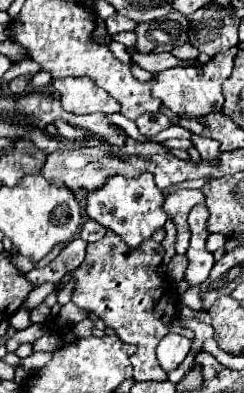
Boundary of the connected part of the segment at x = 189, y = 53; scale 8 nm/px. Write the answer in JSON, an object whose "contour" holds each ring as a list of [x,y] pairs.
{"contour":[[[181,45],[181,47],[175,47],[171,53],[173,53],[177,59],[187,61],[187,63],[191,63],[191,61],[195,61],[195,59],[199,57],[199,51],[197,51],[193,45]]]}

